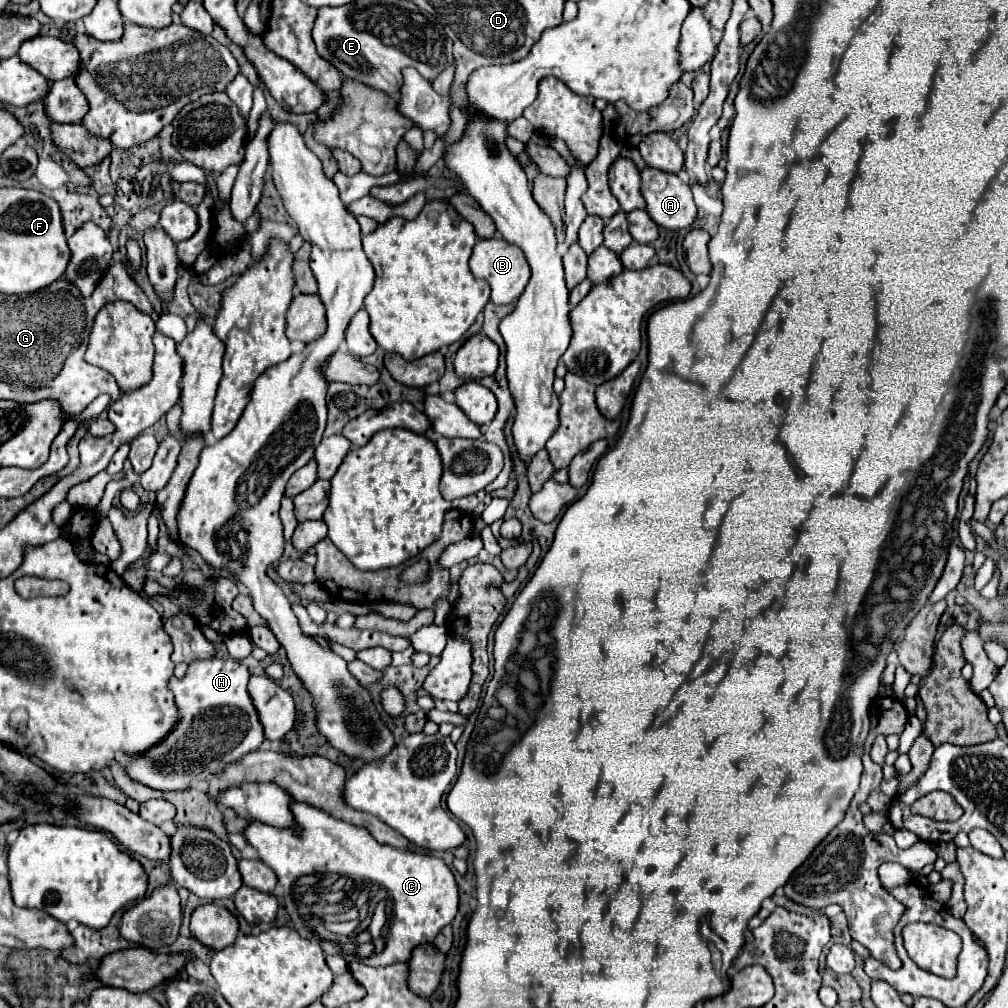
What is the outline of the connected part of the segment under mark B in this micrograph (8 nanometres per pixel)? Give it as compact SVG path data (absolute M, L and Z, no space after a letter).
M502 237L492 239L478 239L474 245L474 253L470 257L470 271L476 279L486 279L492 287L492 303L498 301L514 301L518 295L522 295L528 279L530 279L530 267L520 247L504 241Z

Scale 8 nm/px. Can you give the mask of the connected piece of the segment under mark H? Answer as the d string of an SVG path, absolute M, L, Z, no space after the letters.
M210 659L210 661L198 661L188 667L188 673L184 679L172 679L170 689L176 695L176 705L182 715L178 729L174 729L174 735L166 737L166 743L160 743L154 751L148 751L146 755L134 757L132 765L126 767L130 779L144 783L152 789L164 789L164 791L178 791L186 787L196 787L206 785L206 781L222 769L224 765L230 765L244 755L256 751L264 743L264 727L258 719L258 713L254 709L252 697L248 693L248 667L242 665L236 659Z

